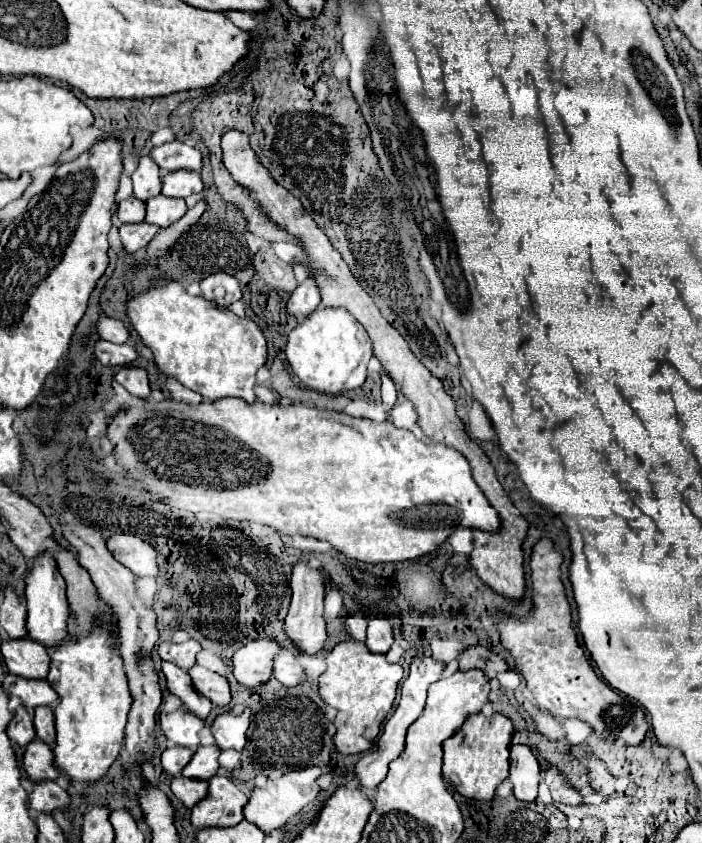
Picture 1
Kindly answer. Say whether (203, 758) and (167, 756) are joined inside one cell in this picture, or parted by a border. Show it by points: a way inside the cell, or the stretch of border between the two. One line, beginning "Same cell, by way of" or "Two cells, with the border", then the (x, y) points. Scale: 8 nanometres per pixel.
Two cells, with the border (180, 775), (180, 773), (183, 771), (183, 768), (185, 768), (185, 766), (187, 766), (187, 764), (191, 762), (191, 758), (193, 758), (194, 751)

